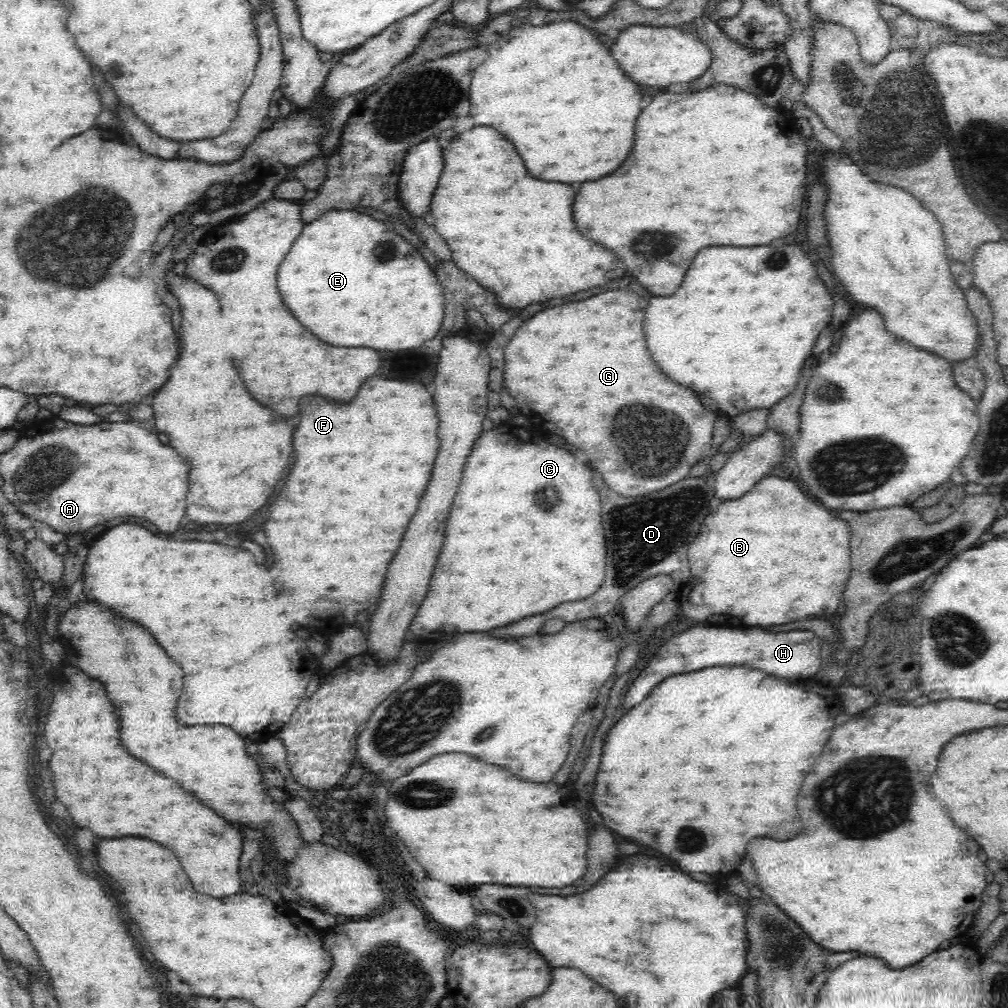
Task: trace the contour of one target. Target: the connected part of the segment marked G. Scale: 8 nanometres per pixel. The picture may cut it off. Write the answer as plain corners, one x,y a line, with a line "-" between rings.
632,279
622,290
608,290
608,292
596,294
592,298
586,298
582,302
568,302
568,304
562,304
562,306
548,308
548,310
538,312
536,316
532,316
528,322
524,322
516,330
516,334
510,338
508,348
504,352
504,360
506,360
506,364
504,364
506,366
506,370
504,370
504,386
516,398
518,408
522,408
524,412
526,412
526,408
532,410
532,412
536,412
542,420
546,420
550,424
548,430
554,426
552,430
558,432
558,426
562,426
564,438
568,438
568,442
574,444
576,448
580,448
586,454
590,454
594,466
598,466
598,474
602,474
602,478
606,478
606,486
610,486
610,490
618,492
620,496
644,496
645,494
653,493
654,491
659,491
665,489
667,486
676,484
676,482
681,481
683,478
689,477
690,468
694,464
698,464
702,459
708,460
716,451
712,443
715,414
710,414
698,402
698,398
696,398
696,394
692,390
686,390
684,386
678,386
676,382
670,382
670,378
666,378
660,372
660,368
652,362
652,358
650,358
650,354
646,350
642,322
644,322
644,312
646,312
650,298
652,298
652,294
645,290
638,280

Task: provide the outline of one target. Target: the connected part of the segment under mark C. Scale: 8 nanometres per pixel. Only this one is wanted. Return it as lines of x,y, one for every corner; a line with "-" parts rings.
516,426
492,427
474,441
462,472
460,488
446,522
444,548
430,582
430,592
438,594
428,594
412,619
409,628
414,636
420,636
420,612
422,620
432,624
426,628
432,630
454,630
454,626
438,626
438,618
448,612
450,620
458,624
458,632
486,632
494,626
508,626
534,616
536,612
548,612
560,602
583,601
602,586
606,542
600,520
601,500
598,492
590,488
590,472
586,466
576,466
572,454
536,438
528,430

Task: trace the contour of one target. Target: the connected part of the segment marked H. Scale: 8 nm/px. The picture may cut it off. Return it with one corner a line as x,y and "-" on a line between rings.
686,628
664,643
641,670
627,691
622,708
628,712
638,706
662,681
679,674
696,672
710,667
750,667
762,670
779,680
795,682
814,676
820,670
820,646
816,633
806,629
792,632
766,632
760,628
728,630
728,628

